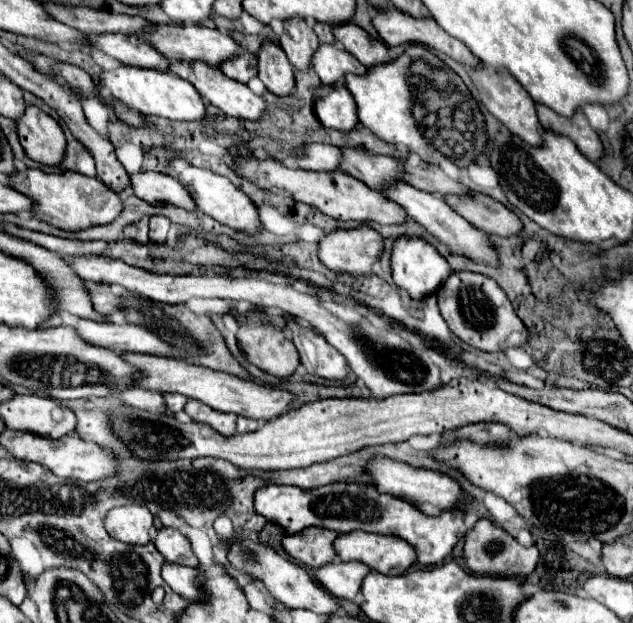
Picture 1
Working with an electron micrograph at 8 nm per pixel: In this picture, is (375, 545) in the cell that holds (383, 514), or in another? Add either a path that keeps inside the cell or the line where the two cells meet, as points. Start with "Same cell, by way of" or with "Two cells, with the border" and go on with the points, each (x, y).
Two cells, with the border (339, 535), (347, 534), (351, 531), (364, 531), (400, 537), (412, 545), (412, 548), (416, 551), (417, 562)

